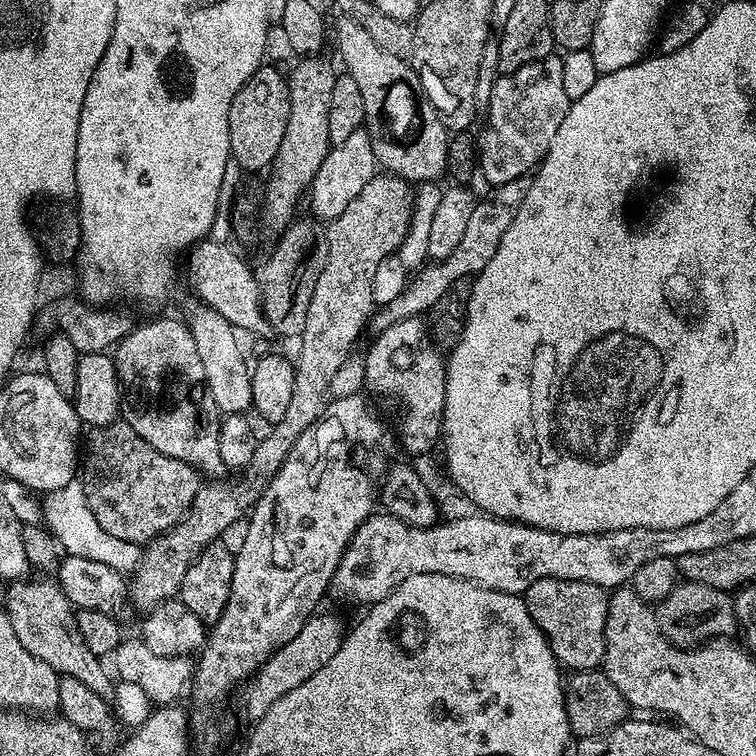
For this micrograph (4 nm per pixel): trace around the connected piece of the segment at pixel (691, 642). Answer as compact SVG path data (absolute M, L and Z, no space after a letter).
M677 583L666 598L655 605L656 621L662 634L672 644L682 648L699 646L709 638L728 638L737 631L736 606L727 592L705 584Z

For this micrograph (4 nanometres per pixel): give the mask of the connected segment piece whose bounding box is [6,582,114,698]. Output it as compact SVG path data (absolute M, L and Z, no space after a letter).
M12 582L8 584L6 611L10 618L10 626L14 626L14 635L18 642L34 654L46 666L50 666L60 676L78 678L82 686L90 686L94 694L105 698L114 692L114 680L104 669L105 661L86 646L86 638L82 638L80 624L76 621L73 605L56 582L51 584L28 584L29 582Z

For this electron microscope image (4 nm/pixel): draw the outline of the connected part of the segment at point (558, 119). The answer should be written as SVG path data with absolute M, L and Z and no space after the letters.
M545 54L513 72L504 72L493 84L486 115L488 129L484 132L484 141L480 140L478 144L478 172L489 180L489 185L495 186L527 177L550 150L550 142L554 142L554 134L558 134L558 126L562 126L562 118L566 118L570 99L562 84L563 62L559 55L551 55Z

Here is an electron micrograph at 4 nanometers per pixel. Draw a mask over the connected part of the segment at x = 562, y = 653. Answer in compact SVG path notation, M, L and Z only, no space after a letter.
M538 578L538 582L534 582L534 586L530 586L522 594L523 602L530 610L530 618L534 618L538 630L542 630L542 634L547 638L550 650L568 670L599 669L603 665L608 597L609 593L594 586L594 582L578 582L562 578Z

